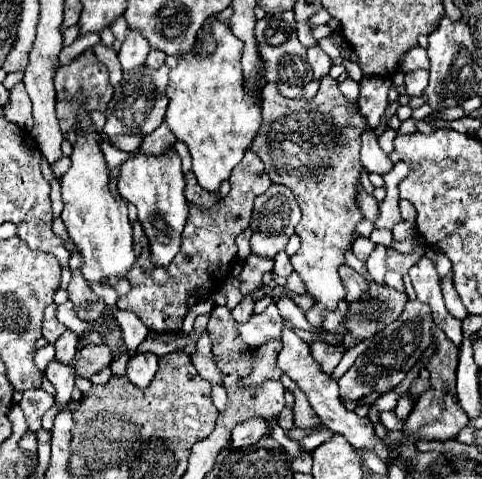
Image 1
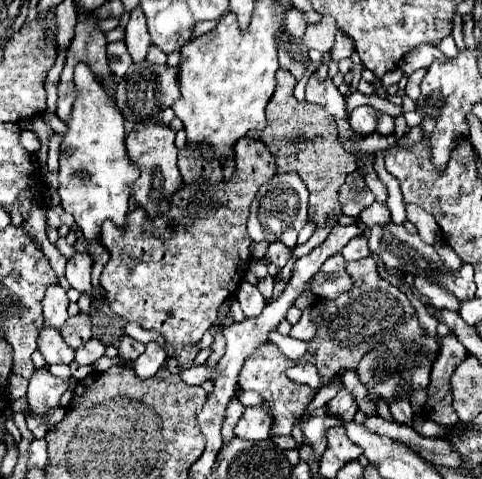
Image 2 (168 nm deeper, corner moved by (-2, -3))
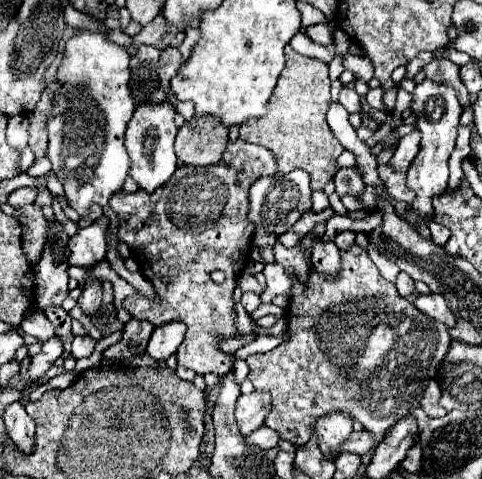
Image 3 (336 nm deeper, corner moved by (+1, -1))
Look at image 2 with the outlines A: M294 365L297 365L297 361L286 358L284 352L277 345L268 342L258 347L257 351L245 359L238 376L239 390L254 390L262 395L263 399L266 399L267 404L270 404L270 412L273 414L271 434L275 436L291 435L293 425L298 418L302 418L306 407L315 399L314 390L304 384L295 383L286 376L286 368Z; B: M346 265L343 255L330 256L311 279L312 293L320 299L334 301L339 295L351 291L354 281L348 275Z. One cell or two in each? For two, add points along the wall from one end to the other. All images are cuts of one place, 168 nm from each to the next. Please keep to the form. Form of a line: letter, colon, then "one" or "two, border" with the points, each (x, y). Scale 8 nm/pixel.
A: one
B: one

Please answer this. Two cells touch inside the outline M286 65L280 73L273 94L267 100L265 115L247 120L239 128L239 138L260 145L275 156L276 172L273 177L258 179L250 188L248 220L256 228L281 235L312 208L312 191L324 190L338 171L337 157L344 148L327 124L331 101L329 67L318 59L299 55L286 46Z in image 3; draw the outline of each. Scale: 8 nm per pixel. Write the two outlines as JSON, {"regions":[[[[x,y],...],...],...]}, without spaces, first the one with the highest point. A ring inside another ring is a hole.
{"regions":[[[[290,45],[286,46],[284,53],[286,65],[267,100],[267,113],[263,118],[245,121],[239,128],[239,138],[273,153],[277,173],[299,168],[311,176],[312,191],[324,190],[338,171],[337,157],[344,151],[327,124],[328,106],[332,105],[329,67],[318,59],[299,55]]],[[[296,168],[294,171],[277,173],[273,177],[260,178],[251,186],[248,201],[250,202],[248,220],[256,225],[256,228],[263,227],[267,232],[281,235],[287,232],[303,213],[312,208],[311,176]]]]}

